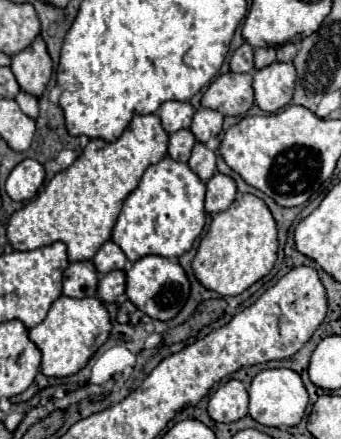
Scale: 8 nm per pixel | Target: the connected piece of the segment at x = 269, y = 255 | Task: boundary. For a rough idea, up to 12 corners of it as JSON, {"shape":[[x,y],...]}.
{"shape":[[237,195],[193,259],[207,289],[239,295],[273,269],[277,223]]}

